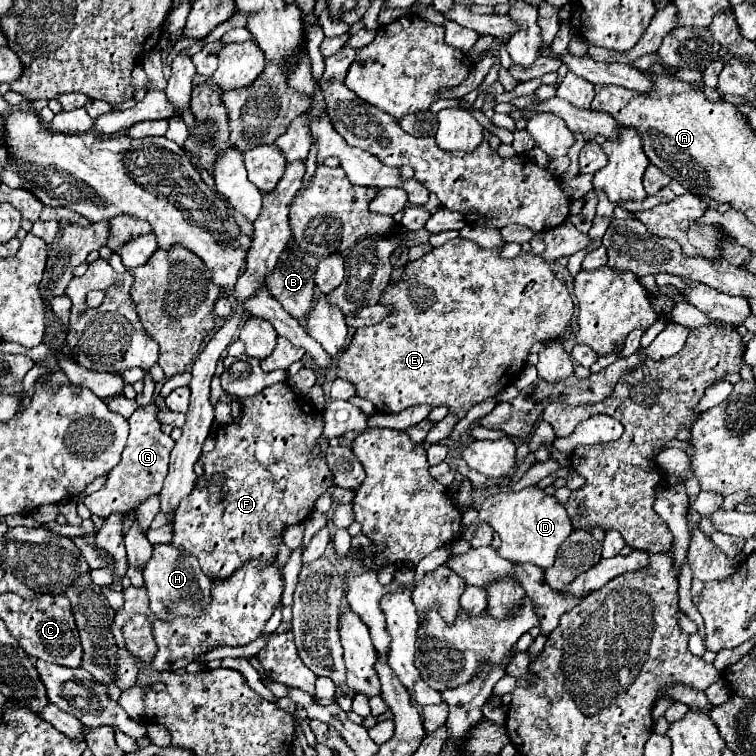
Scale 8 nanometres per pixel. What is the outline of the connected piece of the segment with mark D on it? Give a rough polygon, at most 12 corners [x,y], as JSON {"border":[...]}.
{"border":[[536,486],[484,498],[478,520],[498,556],[542,570],[572,534],[566,508]]}

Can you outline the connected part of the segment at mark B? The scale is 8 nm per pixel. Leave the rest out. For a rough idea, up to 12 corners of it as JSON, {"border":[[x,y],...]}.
{"border":[[292,246],[266,290],[296,320],[312,310],[316,264]]}

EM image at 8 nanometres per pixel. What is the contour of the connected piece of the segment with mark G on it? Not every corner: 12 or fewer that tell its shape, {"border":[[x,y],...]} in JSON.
{"border":[[154,402],[128,418],[122,460],[84,498],[124,516],[160,494],[174,440]]}

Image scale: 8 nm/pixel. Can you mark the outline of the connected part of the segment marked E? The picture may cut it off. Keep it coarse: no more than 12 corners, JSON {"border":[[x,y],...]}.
{"border":[[462,238],[404,266],[338,360],[376,412],[460,420],[574,304]]}

